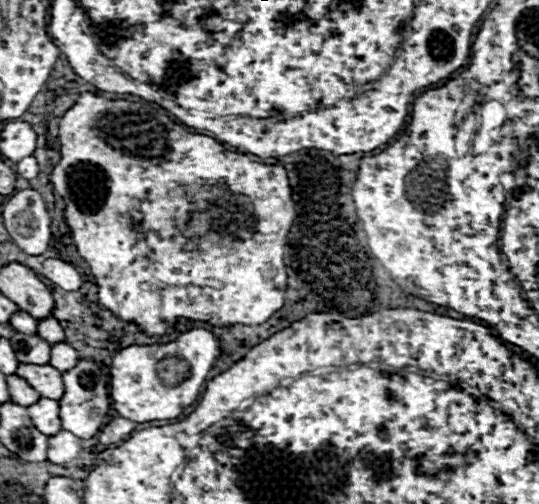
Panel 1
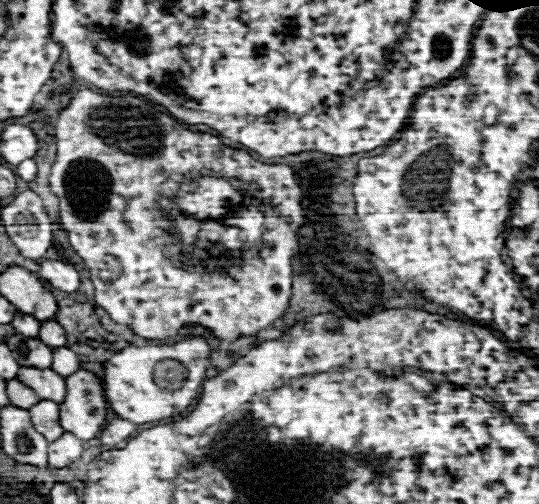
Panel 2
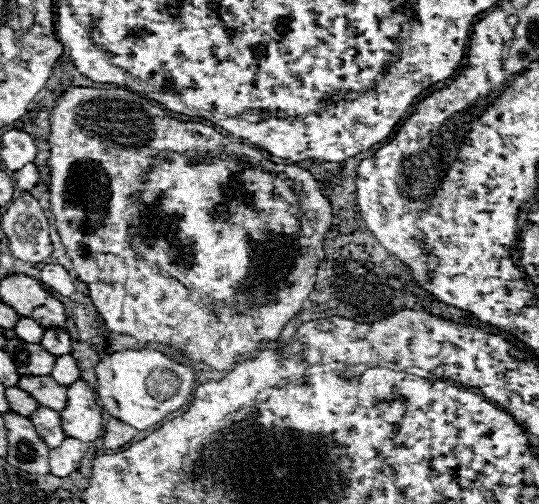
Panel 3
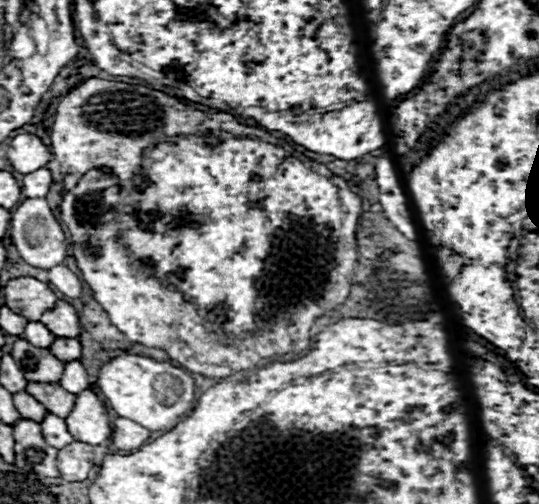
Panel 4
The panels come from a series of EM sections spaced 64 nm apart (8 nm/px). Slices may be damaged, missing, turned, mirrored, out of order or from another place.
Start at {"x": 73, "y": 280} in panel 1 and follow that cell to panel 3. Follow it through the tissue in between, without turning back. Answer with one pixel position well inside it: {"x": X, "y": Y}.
{"x": 56, "y": 276}

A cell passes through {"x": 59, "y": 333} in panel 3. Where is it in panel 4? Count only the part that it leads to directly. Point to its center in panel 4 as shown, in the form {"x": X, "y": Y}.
{"x": 66, "y": 349}

